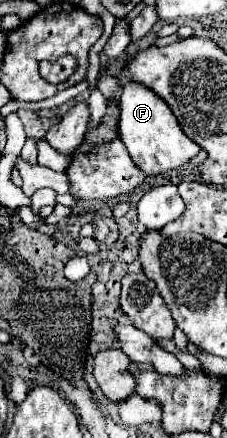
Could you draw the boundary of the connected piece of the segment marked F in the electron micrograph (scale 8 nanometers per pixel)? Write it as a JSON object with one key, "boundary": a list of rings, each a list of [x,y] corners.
{"boundary":[[[127,82],[123,86],[119,106],[121,106],[119,138],[127,146],[137,168],[141,168],[146,175],[157,175],[167,172],[167,170],[173,170],[173,168],[181,168],[201,150],[195,142],[191,142],[183,134],[171,108],[163,102],[163,98],[159,98],[155,92],[151,92],[151,88],[143,86],[143,84]]]}

